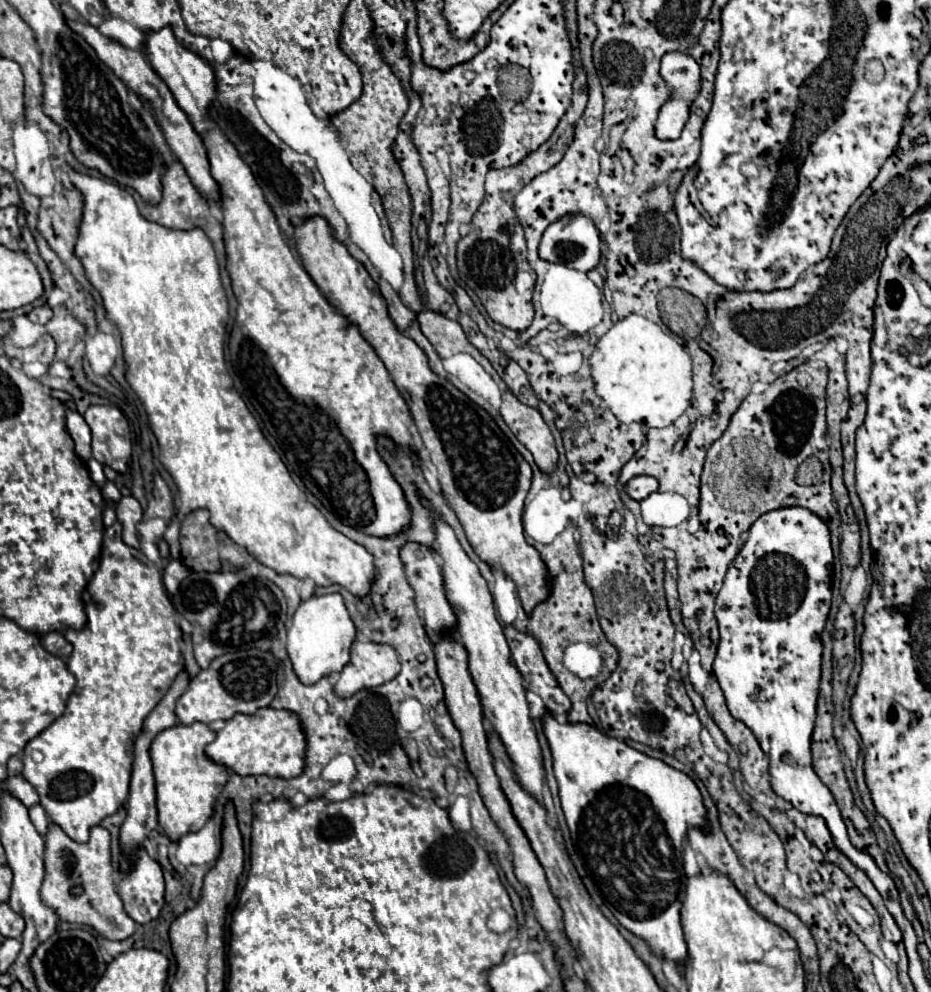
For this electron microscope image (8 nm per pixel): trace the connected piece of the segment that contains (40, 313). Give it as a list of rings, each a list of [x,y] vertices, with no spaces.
[[[39,306],[39,308],[35,308],[35,310],[29,314],[29,318],[31,318],[33,322],[39,322],[39,324],[49,322],[51,316],[53,316],[53,312],[51,312],[49,306]]]

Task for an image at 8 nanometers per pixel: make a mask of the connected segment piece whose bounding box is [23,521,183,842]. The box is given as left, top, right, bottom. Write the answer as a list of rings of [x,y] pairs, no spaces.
[[[118,521],[105,528],[103,552],[99,570],[89,582],[91,602],[85,606],[87,624],[83,630],[67,630],[65,638],[73,644],[67,668],[75,674],[79,684],[67,702],[67,710],[39,736],[29,740],[23,752],[23,776],[33,784],[41,796],[41,806],[49,814],[51,822],[75,842],[87,842],[89,830],[103,818],[113,816],[129,794],[131,778],[131,738],[141,732],[143,720],[167,694],[175,676],[183,670],[181,664],[181,628],[175,620],[173,606],[167,598],[159,568],[147,560],[141,550],[127,546],[121,540],[121,524]]]

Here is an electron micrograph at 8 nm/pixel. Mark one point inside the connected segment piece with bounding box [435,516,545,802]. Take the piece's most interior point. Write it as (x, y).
(500, 686)

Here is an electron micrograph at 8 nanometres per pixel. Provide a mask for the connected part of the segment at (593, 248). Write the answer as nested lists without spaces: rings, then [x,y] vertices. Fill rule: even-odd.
[[[565,214],[563,218],[549,224],[547,230],[543,232],[543,238],[539,244],[539,256],[547,262],[557,262],[579,272],[589,272],[599,264],[599,258],[601,258],[599,230],[593,224],[593,220],[585,214]]]

